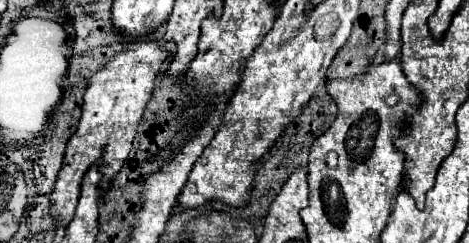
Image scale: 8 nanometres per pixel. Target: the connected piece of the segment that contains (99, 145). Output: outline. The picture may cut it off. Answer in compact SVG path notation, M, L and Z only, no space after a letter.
M132 40L124 42L124 50L116 52L112 60L108 60L88 82L86 94L84 94L84 104L82 104L82 118L78 124L78 130L70 136L66 144L66 156L64 156L64 166L58 174L58 182L52 190L52 214L60 218L60 226L66 226L70 218L74 216L74 206L78 204L78 194L80 194L80 182L86 170L104 160L104 184L102 188L108 186L110 178L122 168L122 164L128 158L130 144L136 136L136 128L142 120L146 102L152 98L154 82L160 70L160 64L168 58L170 54L164 52L158 42L150 40Z

